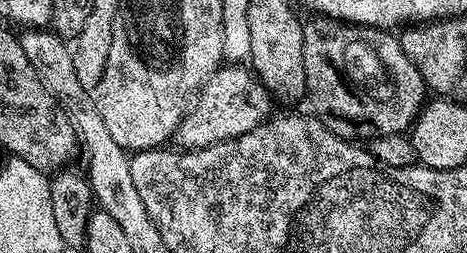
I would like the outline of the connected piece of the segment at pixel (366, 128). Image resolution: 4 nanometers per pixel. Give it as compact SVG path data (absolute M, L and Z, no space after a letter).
M338 18L311 19L303 25L302 35L306 94L313 117L347 140L409 131L427 101L428 91L416 64L404 56L397 37L389 30L355 26Z

